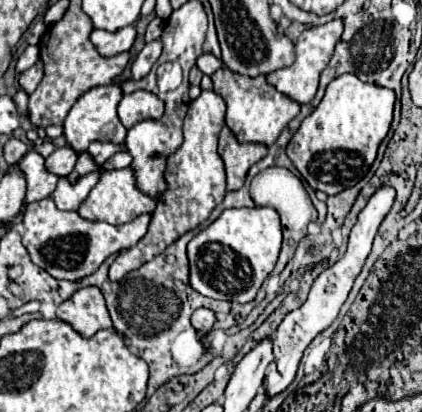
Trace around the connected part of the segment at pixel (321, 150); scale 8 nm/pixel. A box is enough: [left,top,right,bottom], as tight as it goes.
[286,75,394,195]

